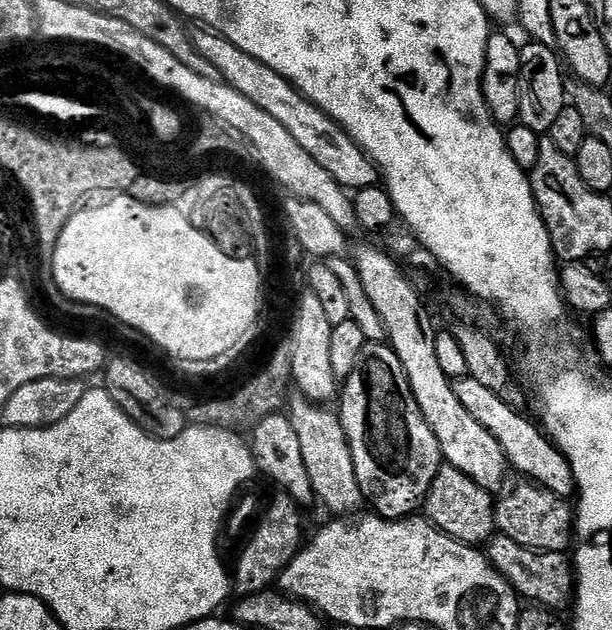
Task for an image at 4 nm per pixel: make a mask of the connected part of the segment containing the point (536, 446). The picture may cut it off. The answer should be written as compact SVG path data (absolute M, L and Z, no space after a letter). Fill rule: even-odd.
M468 376L454 380L453 390L455 395L459 395L459 403L463 403L467 411L471 411L472 417L483 427L487 427L491 435L495 435L499 447L503 447L503 455L516 472L517 469L521 472L522 478L542 485L544 489L560 497L569 499L574 496L575 482L573 474L569 472L565 456L534 422L533 426L524 417L526 415L524 412L507 407L507 403L503 403L499 395L494 395L489 388L481 386L476 379Z

